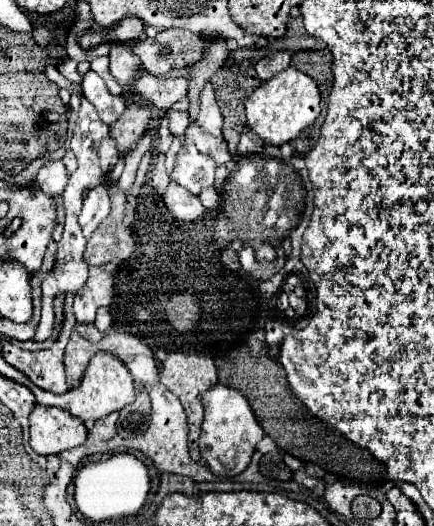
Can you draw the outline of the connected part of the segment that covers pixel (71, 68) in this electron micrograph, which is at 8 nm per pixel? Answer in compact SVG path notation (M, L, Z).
M67 59L67 61L61 63L57 69L59 69L59 73L61 73L65 79L69 79L69 81L73 81L73 83L79 83L79 81L81 81L81 75L77 73L77 63L75 63L73 59Z

